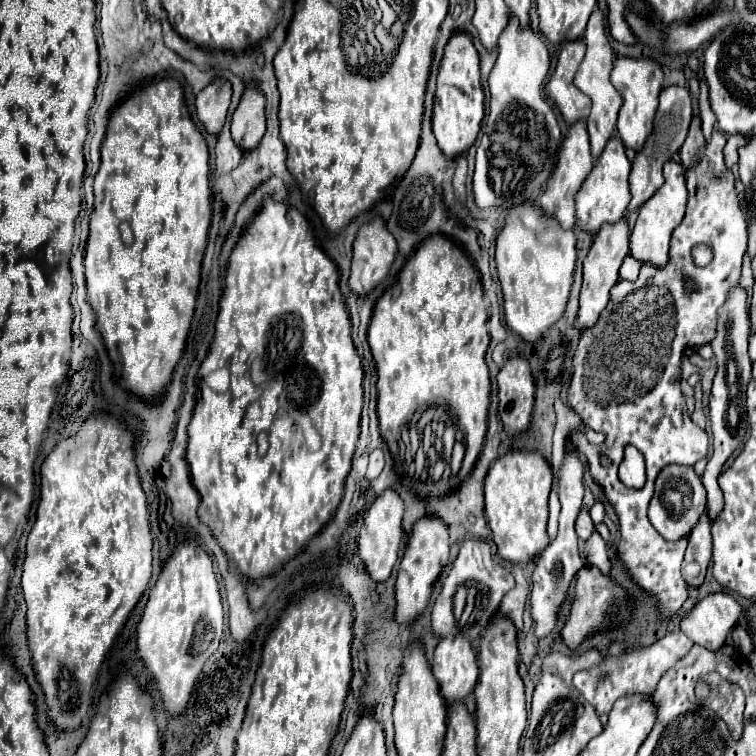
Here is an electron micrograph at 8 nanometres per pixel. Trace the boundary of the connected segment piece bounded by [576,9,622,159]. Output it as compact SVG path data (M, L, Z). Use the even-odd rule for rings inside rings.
M596 9L592 15L590 15L590 21L588 21L588 29L584 33L584 41L586 41L586 57L584 61L580 63L578 67L578 73L576 73L576 85L592 99L592 111L586 119L588 123L588 135L590 135L590 147L592 147L592 157L598 159L606 141L612 137L614 129L616 129L616 117L618 117L618 111L622 107L622 97L620 93L614 89L614 85L610 83L610 73L612 73L612 63L616 59L616 53L610 45L610 39L606 35L606 27L604 27L604 13L600 9Z

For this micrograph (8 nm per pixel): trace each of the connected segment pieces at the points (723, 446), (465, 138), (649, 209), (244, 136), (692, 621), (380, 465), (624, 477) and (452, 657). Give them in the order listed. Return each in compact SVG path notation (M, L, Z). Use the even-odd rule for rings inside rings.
M736 285L736 289L730 291L730 297L726 299L726 305L718 311L716 321L716 337L712 339L712 351L716 357L716 377L710 393L710 427L712 427L712 457L708 459L706 471L702 475L702 485L708 491L708 519L714 523L718 519L718 513L722 511L722 491L718 487L718 475L722 471L722 465L726 459L740 447L748 433L748 421L746 421L746 385L752 379L750 373L750 357L748 357L748 337L750 337L750 313L746 305L746 291L742 285Z
M460 31L460 33L454 33L454 37L450 37L448 41L444 49L444 59L438 71L438 79L436 79L432 131L440 151L448 159L454 159L466 149L470 149L470 145L478 137L482 117L484 117L484 93L480 85L478 51L474 49L470 35Z
M666 161L664 165L664 185L640 207L638 221L630 233L630 255L634 255L642 263L652 263L656 267L664 267L668 261L668 247L672 231L682 223L686 209L686 181L684 181L684 165L676 161Z
M248 83L242 99L232 115L232 139L244 149L254 149L266 131L266 117L264 117L264 95L256 89L254 83Z
M710 593L682 619L682 631L694 645L720 649L740 615L738 601L728 593Z
M374 449L370 453L370 463L368 463L368 471L366 471L366 479L368 481L374 481L384 469L384 453L382 449Z
M626 445L624 449L624 459L620 463L620 481L630 489L642 489L642 485L646 483L644 457L632 445Z
M444 637L436 645L432 673L446 703L472 695L478 681L478 663L472 643L466 637Z

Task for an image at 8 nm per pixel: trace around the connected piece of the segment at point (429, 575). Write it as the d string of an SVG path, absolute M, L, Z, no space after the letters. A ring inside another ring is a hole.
M422 517L414 523L400 569L398 569L398 581L396 581L396 601L398 601L398 619L400 623L408 623L416 619L424 607L428 605L428 599L432 595L432 585L438 579L442 571L442 563L448 561L448 527L444 521L438 521L438 517Z

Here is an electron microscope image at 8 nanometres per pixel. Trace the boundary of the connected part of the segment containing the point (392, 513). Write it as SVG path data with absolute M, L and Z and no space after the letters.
M386 489L380 497L376 497L376 501L372 503L372 507L366 513L364 525L360 527L360 539L358 539L358 549L360 549L360 557L366 565L366 571L370 573L372 581L382 583L390 577L392 567L398 559L398 551L400 551L400 543L402 543L402 513L404 513L404 503L400 499L400 495L394 489Z

